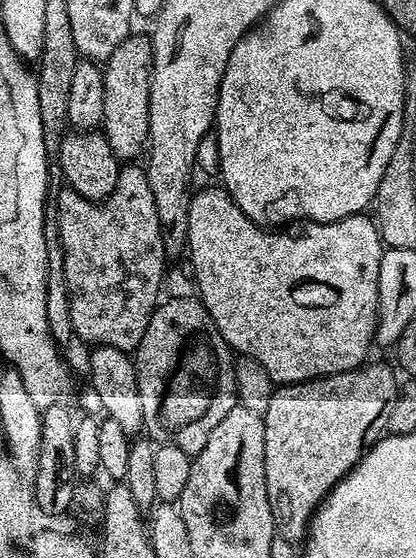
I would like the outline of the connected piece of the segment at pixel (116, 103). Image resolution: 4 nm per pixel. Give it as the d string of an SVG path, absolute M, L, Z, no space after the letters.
M132 33L108 58L102 67L104 73L104 121L102 134L107 137L108 144L117 159L132 161L140 150L145 150L150 129L150 85L152 84L152 40L147 34Z

